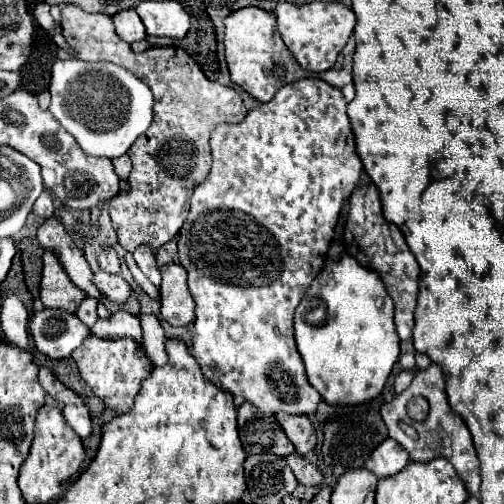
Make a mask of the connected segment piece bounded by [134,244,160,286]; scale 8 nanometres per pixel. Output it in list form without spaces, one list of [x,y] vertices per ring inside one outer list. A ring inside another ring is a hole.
[[[142,244],[142,246],[138,246],[134,250],[134,260],[140,266],[140,270],[150,278],[150,282],[154,286],[158,286],[160,284],[160,272],[158,272],[158,266],[156,266],[156,254],[154,254],[154,250],[148,248],[146,244]]]

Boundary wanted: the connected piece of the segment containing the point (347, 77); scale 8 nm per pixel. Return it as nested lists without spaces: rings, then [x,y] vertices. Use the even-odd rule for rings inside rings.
[[[328,70],[326,72],[326,82],[336,86],[336,88],[342,88],[344,84],[352,82],[352,74],[346,72],[346,70]]]

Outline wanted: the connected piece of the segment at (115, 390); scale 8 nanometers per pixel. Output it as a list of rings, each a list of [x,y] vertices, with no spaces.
[[[88,336],[84,340],[84,344],[72,352],[72,358],[80,370],[80,376],[86,380],[86,384],[92,388],[92,392],[116,414],[130,412],[130,408],[134,404],[134,396],[138,394],[142,380],[154,368],[154,364],[148,360],[146,352],[142,352],[142,346],[130,338],[104,340],[104,338]]]

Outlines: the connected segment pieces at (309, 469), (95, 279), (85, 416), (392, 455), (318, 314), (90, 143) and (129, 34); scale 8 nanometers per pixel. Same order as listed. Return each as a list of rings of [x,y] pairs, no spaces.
[[[296,452],[288,454],[286,462],[292,468],[292,472],[300,484],[304,484],[304,486],[320,486],[322,484],[322,474],[318,472],[318,468],[314,464],[306,462],[300,454],[296,454]]]
[[[96,272],[92,274],[92,284],[98,288],[98,292],[110,300],[110,302],[116,302],[116,304],[124,304],[126,298],[132,294],[128,282],[124,282],[122,276],[110,276],[106,272]]]
[[[82,404],[82,406],[66,406],[62,410],[66,422],[70,424],[70,428],[80,436],[80,438],[86,438],[90,432],[92,432],[92,422],[90,422],[90,414],[88,414],[88,408]]]
[[[386,438],[368,458],[366,468],[374,472],[378,478],[388,478],[394,476],[396,472],[402,472],[408,466],[410,458],[404,448],[400,448],[398,442]]]
[[[346,252],[338,258],[326,258],[322,272],[308,286],[294,314],[294,336],[306,364],[308,382],[328,404],[362,404],[376,398],[400,356],[400,338],[394,328],[394,302],[382,278],[374,270],[358,264],[358,260]]]
[[[56,60],[50,78],[50,114],[76,138],[88,156],[118,158],[152,122],[152,92],[130,70],[112,62]]]
[[[130,8],[130,10],[122,10],[122,12],[114,14],[112,18],[114,18],[116,34],[118,34],[124,42],[132,44],[132,42],[136,42],[136,40],[146,38],[144,24],[142,24],[142,20],[138,18],[138,14],[136,14],[134,8]]]

